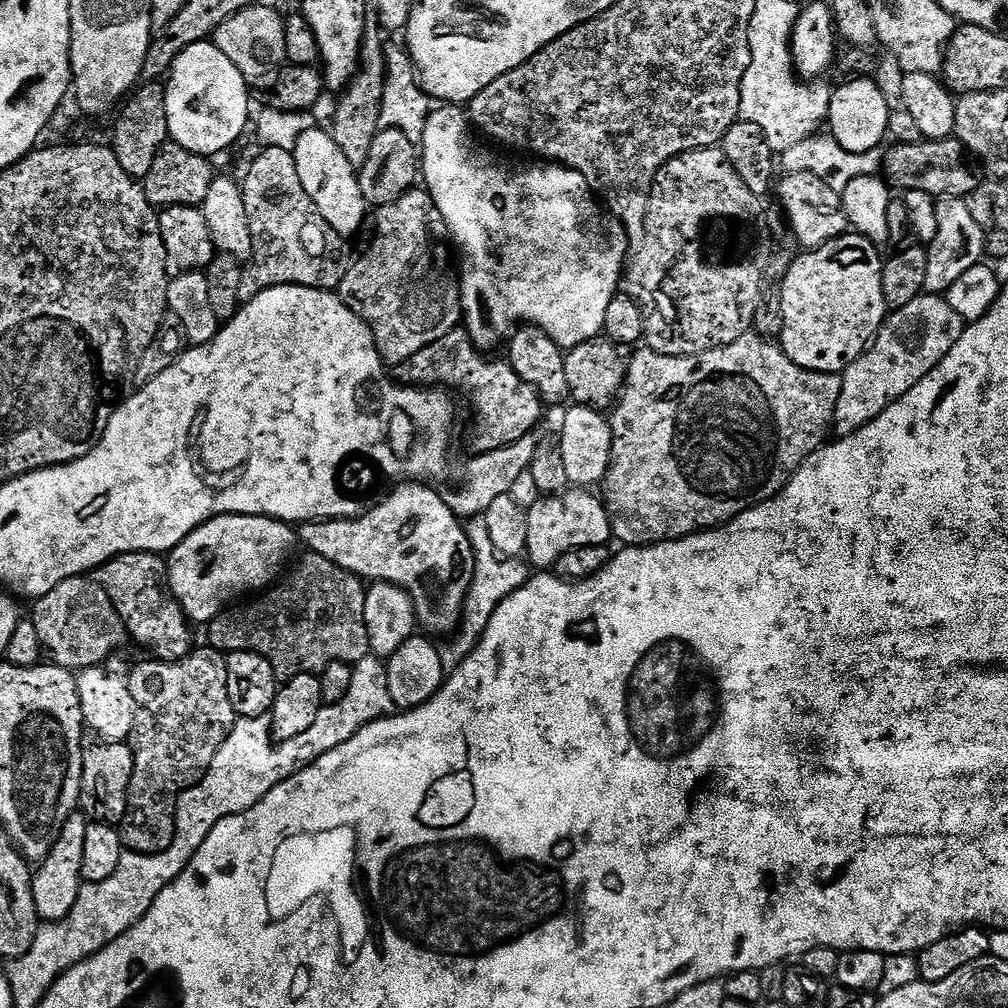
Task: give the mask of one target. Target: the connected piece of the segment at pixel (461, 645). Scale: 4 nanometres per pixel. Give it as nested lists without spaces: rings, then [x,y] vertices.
[[[482,518],[467,521],[468,537],[470,538],[471,549],[474,550],[475,570],[471,580],[470,590],[464,600],[464,614],[461,616],[461,623],[454,637],[446,643],[447,646],[440,648],[439,657],[442,661],[443,672],[446,676],[452,675],[454,670],[461,665],[461,662],[476,648],[481,634],[485,632],[494,610],[510,594],[523,588],[525,582],[530,579],[529,565],[519,557],[505,557],[502,559],[495,550],[486,522]]]

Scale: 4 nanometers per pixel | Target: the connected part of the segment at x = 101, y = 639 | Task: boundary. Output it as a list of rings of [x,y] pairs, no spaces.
[[[87,575],[66,578],[66,582],[58,582],[50,594],[39,597],[30,612],[30,618],[34,627],[38,629],[38,638],[42,638],[42,646],[45,653],[50,657],[51,663],[59,664],[69,670],[83,670],[85,668],[98,668],[105,663],[104,659],[126,640],[124,623],[106,590],[96,583],[95,579]]]

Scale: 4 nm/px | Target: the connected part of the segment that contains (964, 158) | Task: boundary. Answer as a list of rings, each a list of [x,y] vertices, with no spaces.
[[[922,138],[913,144],[893,143],[891,147],[884,154],[882,176],[893,189],[900,188],[901,193],[925,192],[933,198],[968,198],[971,192],[979,190],[984,180],[985,169],[981,161],[968,151],[961,140]]]

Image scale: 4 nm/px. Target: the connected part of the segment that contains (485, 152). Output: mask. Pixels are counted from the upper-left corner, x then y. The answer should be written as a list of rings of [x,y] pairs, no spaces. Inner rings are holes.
[[[454,104],[436,106],[431,109],[428,116],[422,143],[422,180],[425,180],[423,183],[426,185],[426,191],[434,198],[455,247],[457,249],[460,247],[464,251],[464,277],[462,275],[459,277],[458,287],[462,324],[469,338],[475,342],[477,348],[492,350],[488,348],[496,348],[499,344],[501,347],[515,329],[526,324],[535,324],[536,327],[546,330],[546,334],[550,334],[550,338],[554,338],[554,342],[565,350],[599,337],[604,331],[606,309],[621,291],[620,275],[624,272],[624,259],[628,256],[629,229],[623,220],[602,207],[601,201],[589,188],[588,179],[582,173],[576,172],[573,168],[566,168],[563,164],[551,162],[536,162],[533,168],[511,168],[508,164],[500,164],[499,158],[490,149],[483,148],[472,137],[473,128],[474,125],[463,107]]]

